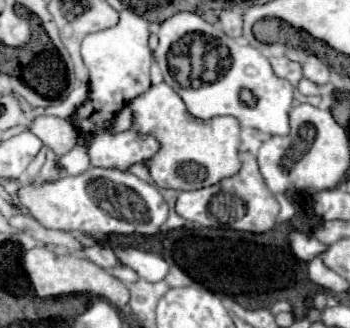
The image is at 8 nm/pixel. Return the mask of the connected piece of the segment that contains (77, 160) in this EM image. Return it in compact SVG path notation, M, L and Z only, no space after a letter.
M79 137L79 143L61 157L61 165L69 175L83 175L89 169L89 159L87 159L87 141Z

